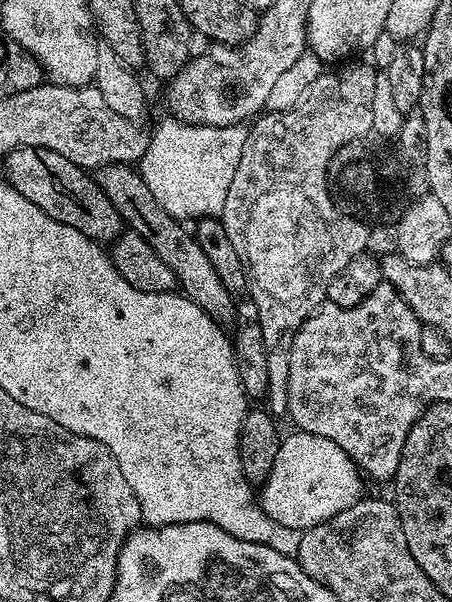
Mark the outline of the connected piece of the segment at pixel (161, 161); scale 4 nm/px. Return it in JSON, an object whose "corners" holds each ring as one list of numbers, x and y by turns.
{"corners":[[176,118,162,119,160,127,151,131,146,152,138,159,140,175,158,201,174,208,177,219,215,218,222,212,222,204,226,204,226,191,234,181,248,130,240,124,205,126]]}

